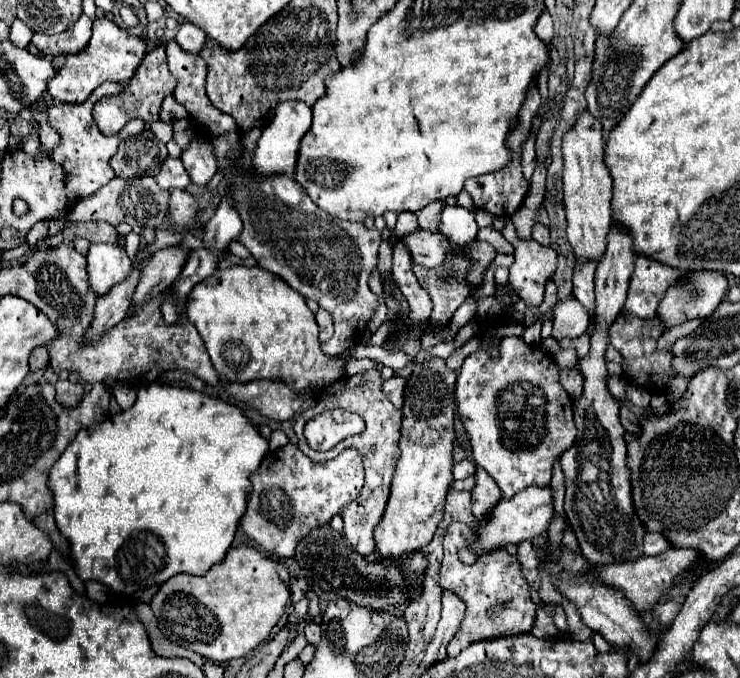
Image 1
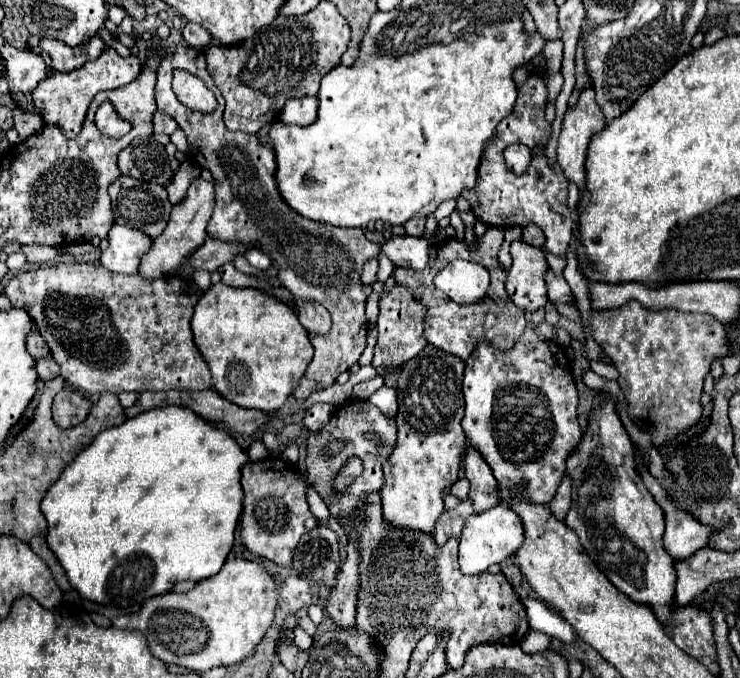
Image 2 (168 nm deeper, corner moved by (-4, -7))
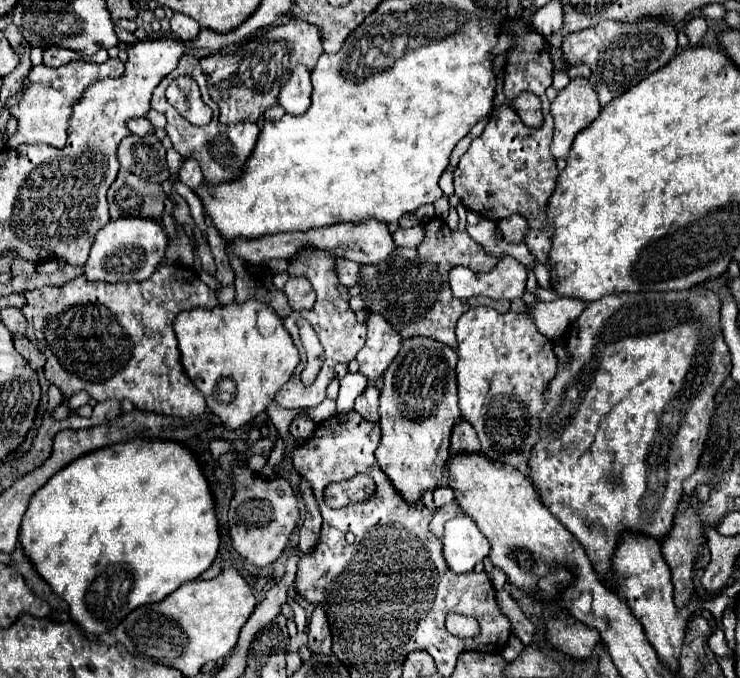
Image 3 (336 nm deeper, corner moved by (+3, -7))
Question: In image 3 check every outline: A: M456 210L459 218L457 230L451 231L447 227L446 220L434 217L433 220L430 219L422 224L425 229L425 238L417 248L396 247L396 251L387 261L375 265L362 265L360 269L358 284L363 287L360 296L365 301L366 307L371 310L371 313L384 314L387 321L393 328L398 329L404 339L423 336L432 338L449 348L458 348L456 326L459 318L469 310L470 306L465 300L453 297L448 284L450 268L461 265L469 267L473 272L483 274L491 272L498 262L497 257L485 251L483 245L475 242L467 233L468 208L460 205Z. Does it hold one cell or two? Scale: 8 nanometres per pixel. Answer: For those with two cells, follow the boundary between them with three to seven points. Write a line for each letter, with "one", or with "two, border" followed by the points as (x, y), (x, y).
A: one

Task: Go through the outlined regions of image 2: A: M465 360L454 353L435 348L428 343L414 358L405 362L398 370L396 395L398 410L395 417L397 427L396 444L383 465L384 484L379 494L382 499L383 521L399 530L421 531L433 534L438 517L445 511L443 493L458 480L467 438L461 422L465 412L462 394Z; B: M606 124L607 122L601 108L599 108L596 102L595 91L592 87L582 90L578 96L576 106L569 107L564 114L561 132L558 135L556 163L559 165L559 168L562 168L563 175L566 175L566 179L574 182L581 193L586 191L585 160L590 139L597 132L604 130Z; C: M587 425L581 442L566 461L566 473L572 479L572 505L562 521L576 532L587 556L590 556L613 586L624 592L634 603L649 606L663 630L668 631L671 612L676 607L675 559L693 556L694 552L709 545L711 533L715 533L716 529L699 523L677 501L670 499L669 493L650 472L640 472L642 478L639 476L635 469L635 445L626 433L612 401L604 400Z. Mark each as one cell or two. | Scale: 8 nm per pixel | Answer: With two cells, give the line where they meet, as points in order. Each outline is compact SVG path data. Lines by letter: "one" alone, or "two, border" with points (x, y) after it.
A: one
B: one
C: two, border (642, 478), (641, 480), (645, 488), (663, 513), (664, 531), (662, 543), (674, 559)

